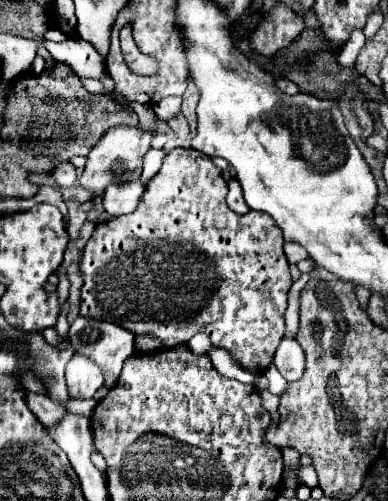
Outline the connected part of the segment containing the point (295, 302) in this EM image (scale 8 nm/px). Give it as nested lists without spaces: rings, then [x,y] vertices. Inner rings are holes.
[[[303,273],[299,277],[299,281],[295,281],[289,289],[289,307],[285,313],[285,335],[287,337],[295,337],[297,335],[297,319],[299,319],[299,293],[305,287],[305,283],[309,281],[309,273]]]

